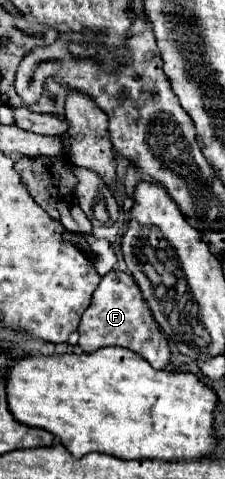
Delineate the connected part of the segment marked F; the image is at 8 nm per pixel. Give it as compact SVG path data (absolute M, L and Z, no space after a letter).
M111 270L101 278L101 284L93 294L91 306L85 310L77 330L81 334L77 346L83 352L95 352L105 346L121 346L145 356L145 360L153 368L171 370L171 346L167 342L167 336L163 334L161 326L155 322L147 302L141 296L141 290L133 282L133 278L125 272Z

